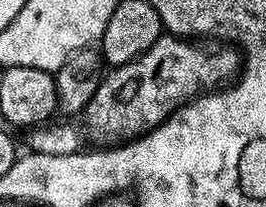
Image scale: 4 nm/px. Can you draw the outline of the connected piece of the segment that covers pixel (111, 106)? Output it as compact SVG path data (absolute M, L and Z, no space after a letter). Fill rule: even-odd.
M164 33L140 57L107 70L84 112L85 130L98 139L118 141L159 127L173 111L199 95L226 85L239 74L244 59L239 48L214 41L207 45Z

